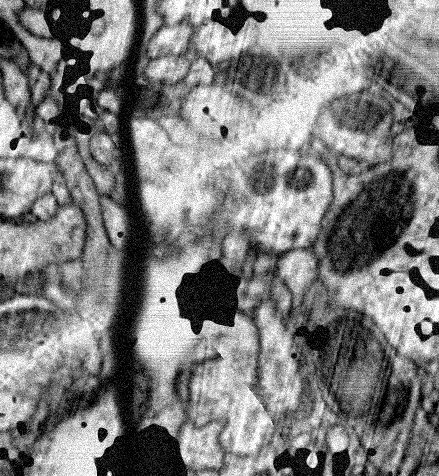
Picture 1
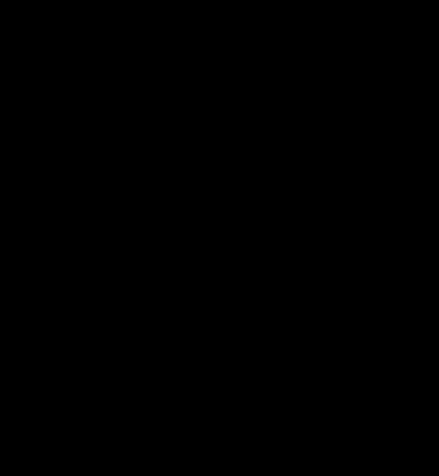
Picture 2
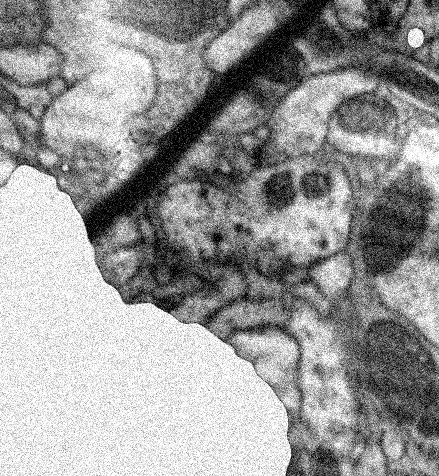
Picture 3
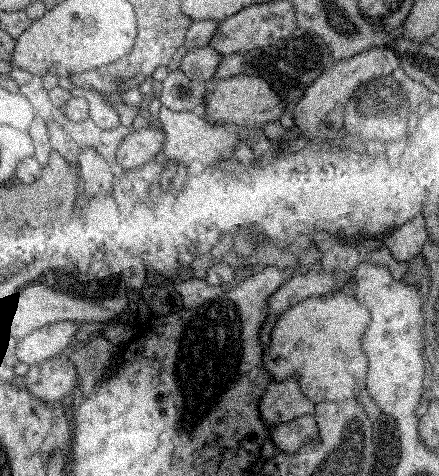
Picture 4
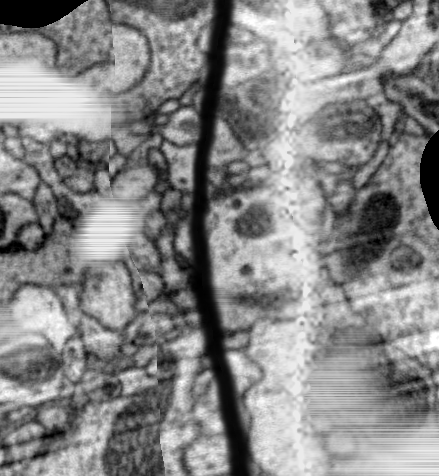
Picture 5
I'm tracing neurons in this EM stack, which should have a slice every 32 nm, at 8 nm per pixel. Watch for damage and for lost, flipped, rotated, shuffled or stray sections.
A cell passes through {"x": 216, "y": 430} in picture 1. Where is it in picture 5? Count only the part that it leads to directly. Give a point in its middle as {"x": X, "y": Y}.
{"x": 215, "y": 455}

